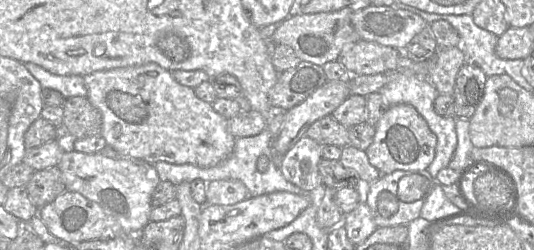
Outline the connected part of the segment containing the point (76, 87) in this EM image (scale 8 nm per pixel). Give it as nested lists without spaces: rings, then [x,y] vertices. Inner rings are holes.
[[[23,63],[39,81],[42,88],[54,89],[65,99],[75,96],[87,97],[88,89],[81,75],[57,75],[33,63]]]

